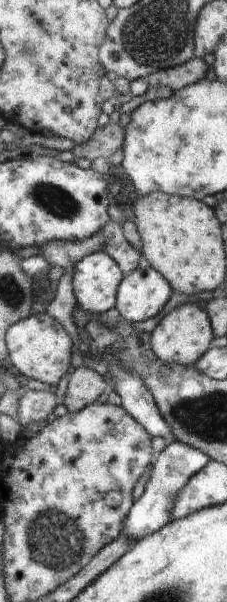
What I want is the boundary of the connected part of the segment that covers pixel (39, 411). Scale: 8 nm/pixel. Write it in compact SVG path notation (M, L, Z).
M28 389L26 395L22 398L21 419L18 421L24 427L29 426L31 423L44 422L56 411L56 407L58 407L56 392Z

